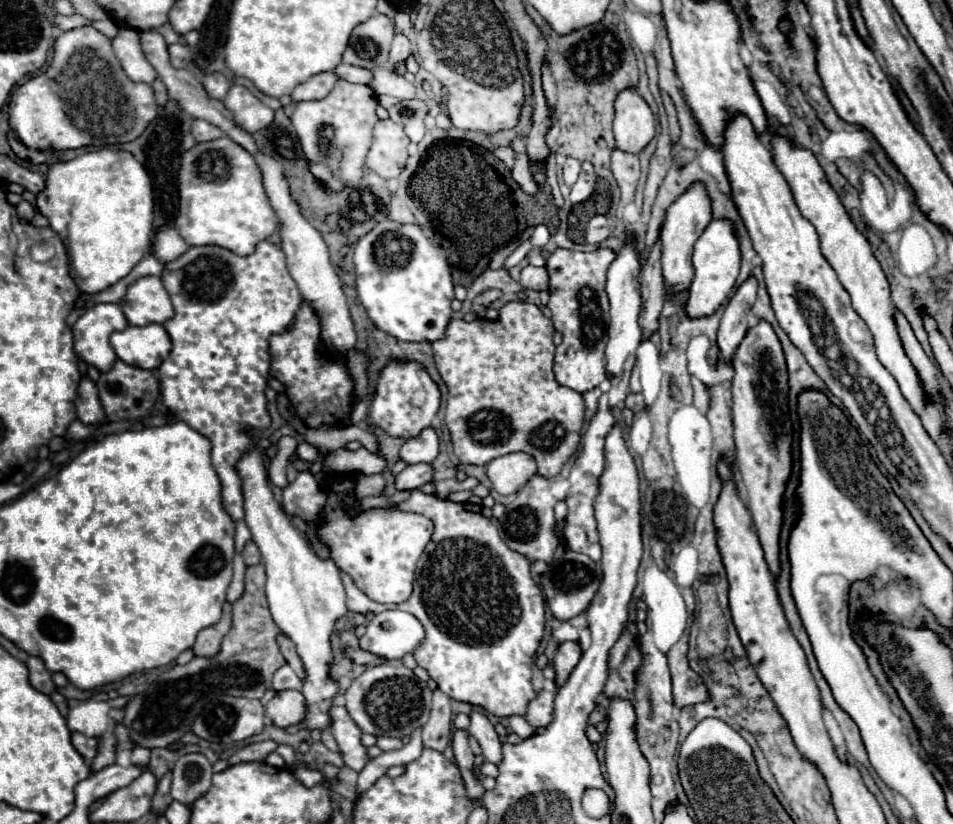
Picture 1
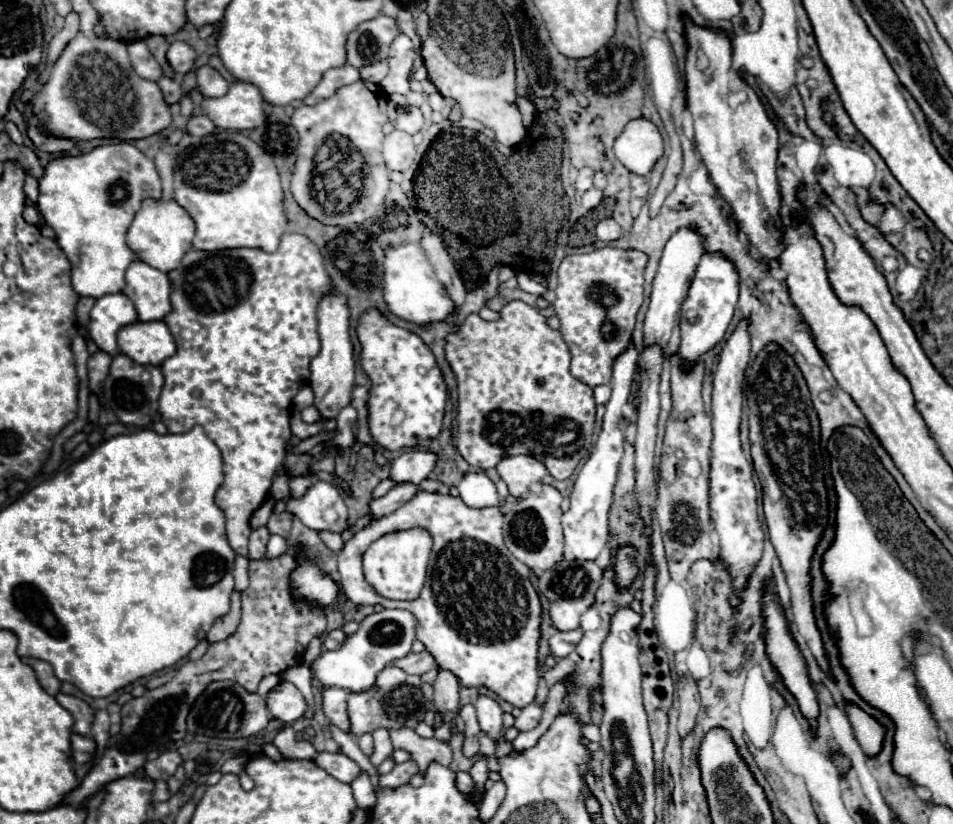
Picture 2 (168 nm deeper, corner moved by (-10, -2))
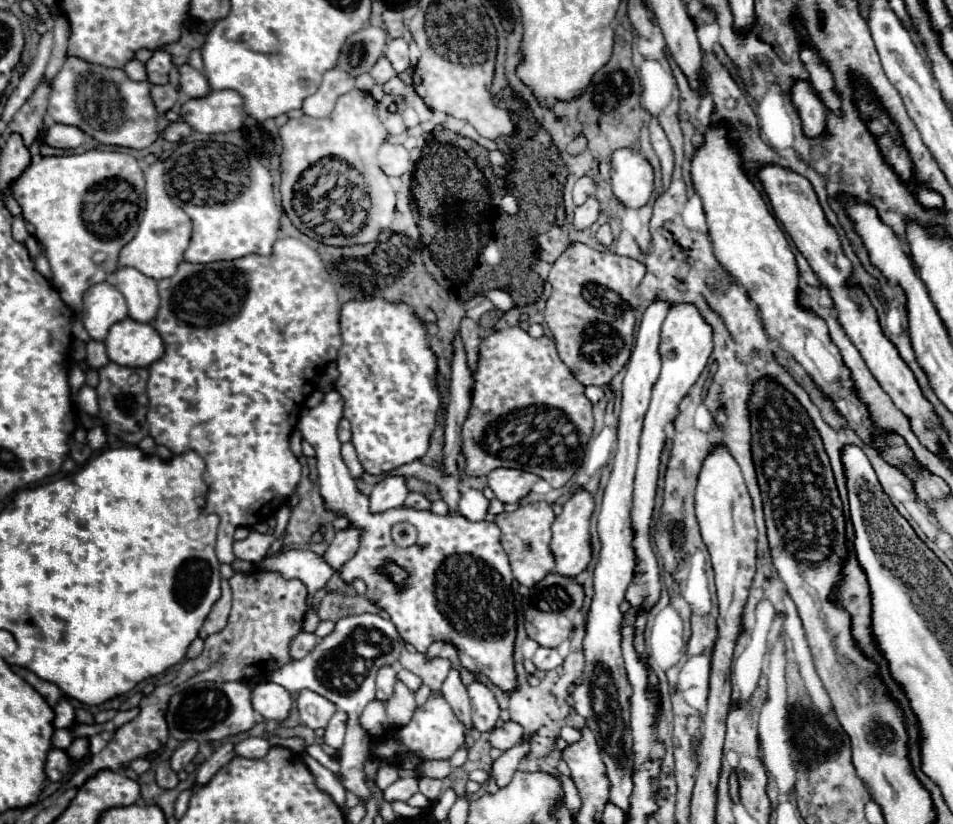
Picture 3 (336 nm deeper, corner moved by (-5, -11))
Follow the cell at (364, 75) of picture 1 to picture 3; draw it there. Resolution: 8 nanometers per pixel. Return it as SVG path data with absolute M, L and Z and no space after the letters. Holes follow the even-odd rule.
M379 57L379 61L377 61L375 67L371 69L371 77L373 77L379 85L383 85L383 83L389 81L391 77L395 77L395 69L391 67L391 63L389 63L387 57Z

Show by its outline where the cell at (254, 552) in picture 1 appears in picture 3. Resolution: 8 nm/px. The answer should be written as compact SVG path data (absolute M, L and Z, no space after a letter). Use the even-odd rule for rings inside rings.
M251 531L247 539L233 543L233 551L235 551L237 559L259 563L259 561L265 559L265 553L267 553L267 549L271 547L273 541L275 541L273 535L263 535L263 533Z

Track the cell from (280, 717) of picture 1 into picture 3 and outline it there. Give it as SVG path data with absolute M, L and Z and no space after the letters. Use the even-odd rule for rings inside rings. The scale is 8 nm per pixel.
M261 681L251 691L251 703L257 713L271 721L283 721L289 715L293 697L285 687L279 687L271 681Z

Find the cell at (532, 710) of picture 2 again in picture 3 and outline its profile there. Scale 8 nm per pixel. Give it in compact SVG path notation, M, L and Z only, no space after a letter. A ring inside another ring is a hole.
M507 721L503 727L493 729L493 731L489 733L489 743L491 743L491 747L495 747L495 749L507 751L507 749L511 749L515 743L519 743L521 737L523 737L523 727L519 727L519 725L513 723L513 721Z

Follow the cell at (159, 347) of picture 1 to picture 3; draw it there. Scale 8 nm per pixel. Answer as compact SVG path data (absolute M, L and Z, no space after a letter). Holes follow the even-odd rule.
M131 317L117 321L109 329L109 335L105 337L105 347L107 347L109 359L113 363L119 363L119 365L125 365L125 367L149 367L151 363L155 363L163 357L163 341L161 341L159 333L153 329L153 325L139 323Z

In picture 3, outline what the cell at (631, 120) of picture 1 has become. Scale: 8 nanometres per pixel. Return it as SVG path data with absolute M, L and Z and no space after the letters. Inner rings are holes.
M617 149L611 161L611 187L627 209L647 205L653 191L653 169L637 149Z

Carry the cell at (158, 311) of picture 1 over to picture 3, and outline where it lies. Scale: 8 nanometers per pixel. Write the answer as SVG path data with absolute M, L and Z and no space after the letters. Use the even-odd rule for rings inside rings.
M123 267L113 275L113 285L123 293L129 307L129 317L141 323L155 319L159 309L157 281L137 269Z

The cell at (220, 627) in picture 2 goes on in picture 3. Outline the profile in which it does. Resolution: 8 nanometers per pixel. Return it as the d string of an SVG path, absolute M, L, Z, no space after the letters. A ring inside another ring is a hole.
M223 579L223 581L221 581L221 597L219 597L217 603L213 605L211 613L207 615L207 619L205 619L205 623L203 623L201 631L199 631L199 637L205 639L207 635L221 631L221 629L227 625L229 611L231 611L231 589L229 589L227 579Z

